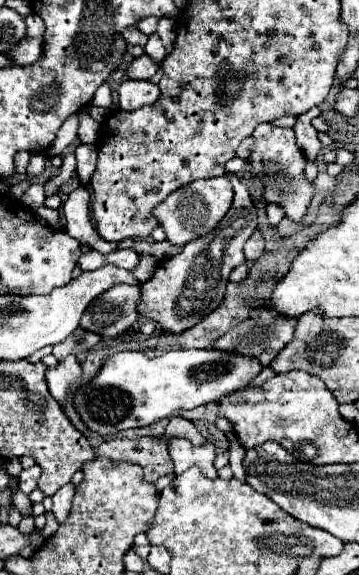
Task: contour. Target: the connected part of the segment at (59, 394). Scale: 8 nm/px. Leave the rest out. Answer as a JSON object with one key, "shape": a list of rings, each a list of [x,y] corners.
{"shape":[[[68,356],[64,360],[58,362],[56,368],[46,368],[46,382],[50,388],[50,394],[62,404],[66,400],[66,390],[80,382],[82,376],[82,368],[80,362],[76,360],[76,356]]]}

